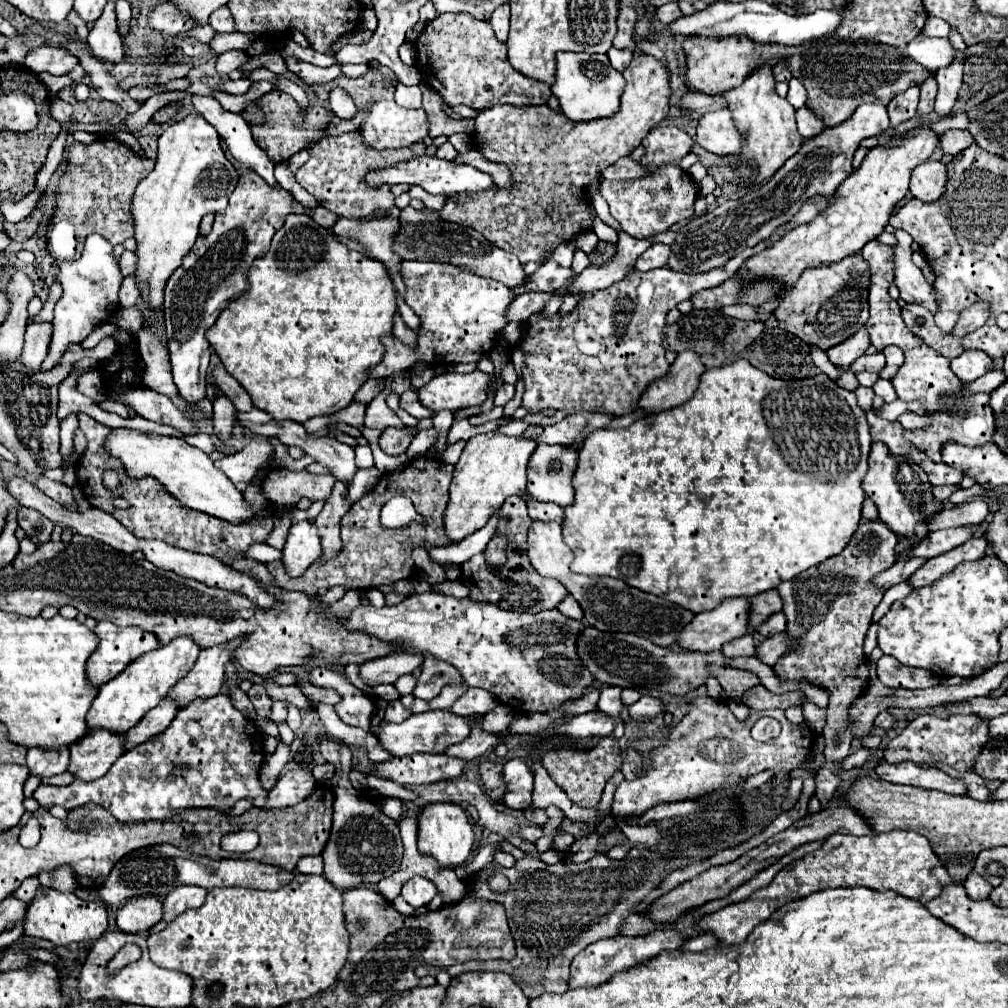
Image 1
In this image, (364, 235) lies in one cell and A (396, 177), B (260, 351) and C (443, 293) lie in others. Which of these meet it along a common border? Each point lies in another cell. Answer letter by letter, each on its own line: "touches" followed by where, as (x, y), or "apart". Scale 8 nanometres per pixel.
A: apart
B: touches (386, 270)
C: touches (403, 280)

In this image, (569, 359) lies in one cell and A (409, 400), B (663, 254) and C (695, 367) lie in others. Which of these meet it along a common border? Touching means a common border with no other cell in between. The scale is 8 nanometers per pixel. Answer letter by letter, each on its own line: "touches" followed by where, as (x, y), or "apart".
A: apart
B: touches (651, 269)
C: touches (651, 383)

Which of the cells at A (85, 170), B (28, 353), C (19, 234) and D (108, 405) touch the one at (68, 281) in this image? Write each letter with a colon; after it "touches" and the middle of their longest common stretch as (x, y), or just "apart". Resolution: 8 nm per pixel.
A: touches (84, 243)
B: touches (48, 345)
C: apart
D: apart

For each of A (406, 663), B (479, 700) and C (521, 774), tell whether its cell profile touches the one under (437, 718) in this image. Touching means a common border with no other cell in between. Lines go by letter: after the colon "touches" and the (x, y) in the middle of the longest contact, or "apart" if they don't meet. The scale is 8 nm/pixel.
A: apart
B: touches (459, 714)
C: apart

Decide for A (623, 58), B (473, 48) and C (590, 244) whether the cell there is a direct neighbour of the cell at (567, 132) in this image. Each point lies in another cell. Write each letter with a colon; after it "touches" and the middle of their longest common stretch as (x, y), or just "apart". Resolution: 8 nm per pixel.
A: touches (628, 65)
B: touches (513, 104)
C: touches (580, 233)

